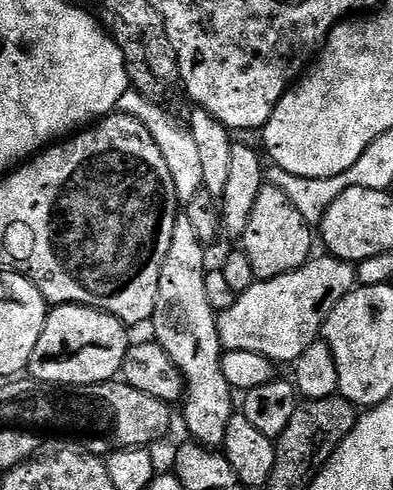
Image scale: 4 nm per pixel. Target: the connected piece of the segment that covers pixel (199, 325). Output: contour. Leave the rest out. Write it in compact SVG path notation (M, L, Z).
M183 214L176 215L173 226L173 238L169 238L169 250L165 250L165 262L161 262L161 276L157 278L157 302L155 313L151 315L149 328L155 331L154 343L175 364L183 378L184 393L181 397L183 404L183 424L192 441L210 450L222 449L225 442L225 430L231 421L233 409L231 409L231 396L233 389L225 382L225 376L221 374L221 345L219 343L219 328L217 325L217 313L213 306L209 306L209 298L205 295L205 267L203 268L203 252L205 246L200 243L192 225Z

